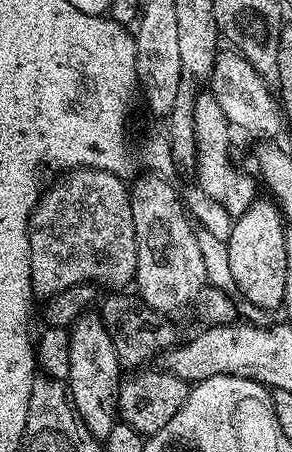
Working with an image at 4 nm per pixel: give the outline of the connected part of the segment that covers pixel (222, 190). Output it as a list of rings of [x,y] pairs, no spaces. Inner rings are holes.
[[[202,90],[194,97],[194,125],[196,126],[196,150],[198,162],[196,165],[196,184],[208,194],[209,198],[224,206],[228,214],[237,218],[244,214],[254,204],[259,195],[259,185],[246,172],[234,168],[230,161],[230,132],[232,125],[227,120],[224,110],[220,110],[220,102],[208,90]],[[258,192],[258,193],[257,193]]]

